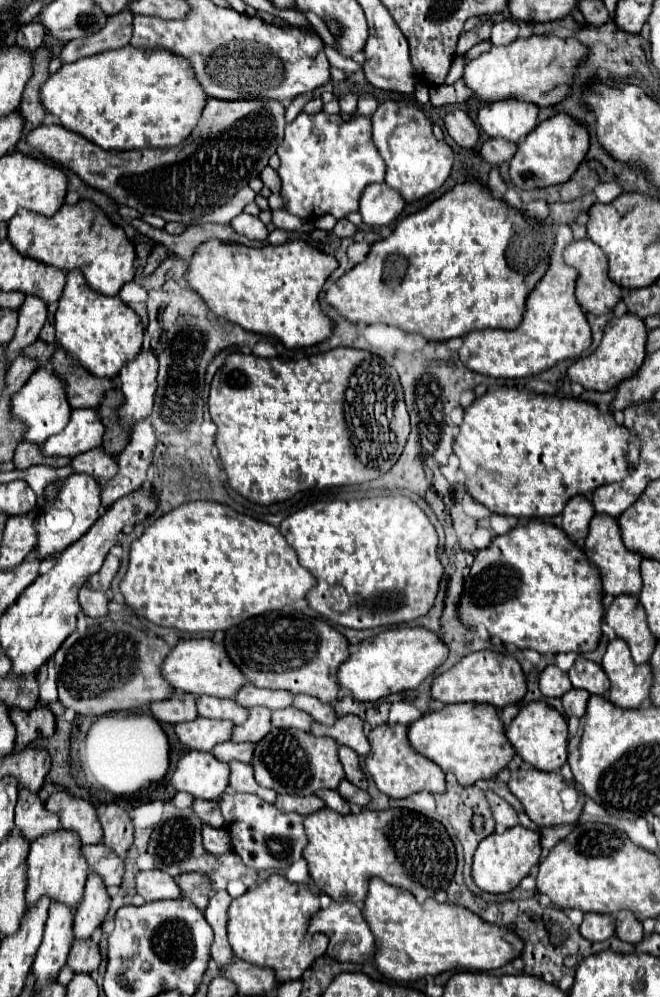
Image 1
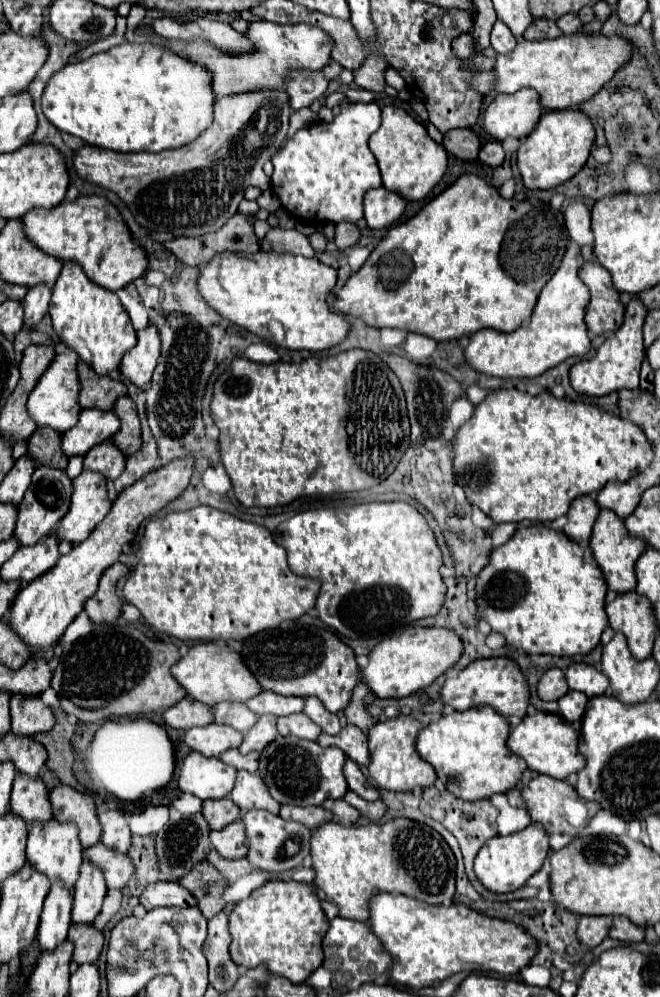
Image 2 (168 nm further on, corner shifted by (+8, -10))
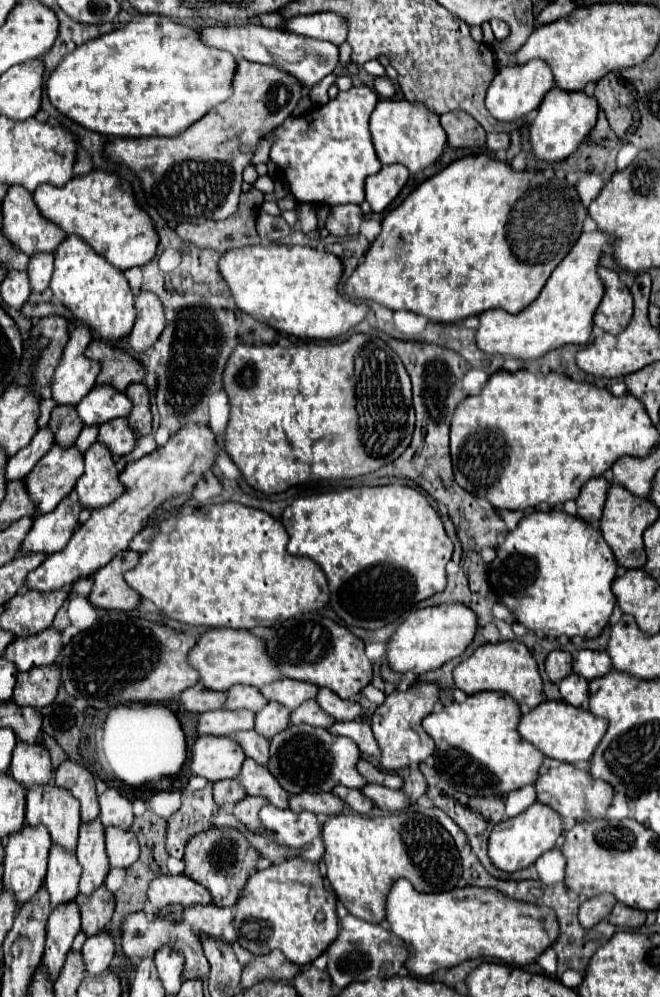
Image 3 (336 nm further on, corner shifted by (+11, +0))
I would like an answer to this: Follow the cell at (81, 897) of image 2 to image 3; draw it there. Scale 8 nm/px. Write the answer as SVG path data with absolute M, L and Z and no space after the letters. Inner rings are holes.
M101 820L81 822L75 854L83 866L79 894L91 894L105 882L105 876L111 868L105 852L105 826L101 826Z

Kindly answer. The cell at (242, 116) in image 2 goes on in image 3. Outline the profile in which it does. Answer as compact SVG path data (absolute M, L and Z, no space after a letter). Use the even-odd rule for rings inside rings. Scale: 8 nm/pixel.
M239 60L233 80L233 94L199 122L175 138L117 138L105 148L105 154L127 164L143 184L147 202L167 220L205 222L223 220L237 210L241 194L241 172L251 164L259 140L279 126L295 110L303 86L291 74L275 66Z

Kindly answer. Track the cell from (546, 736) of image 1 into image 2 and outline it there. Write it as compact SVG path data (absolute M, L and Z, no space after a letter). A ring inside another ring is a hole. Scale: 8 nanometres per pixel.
M536 712L522 718L522 722L512 728L508 736L508 748L526 760L528 768L538 774L548 774L556 780L564 780L572 772L578 772L584 766L584 758L578 754L578 734L570 728L566 720L562 720L556 714Z

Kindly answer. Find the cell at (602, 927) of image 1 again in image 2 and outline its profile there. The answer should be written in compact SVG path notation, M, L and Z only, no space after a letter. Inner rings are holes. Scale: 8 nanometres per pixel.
M582 916L576 930L576 938L580 940L580 944L592 950L608 936L610 926L612 926L610 916Z

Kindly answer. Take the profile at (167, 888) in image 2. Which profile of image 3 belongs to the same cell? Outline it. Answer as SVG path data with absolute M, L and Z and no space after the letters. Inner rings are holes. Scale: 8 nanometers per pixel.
M185 874L179 876L161 876L149 886L149 900L157 908L165 908L169 904L211 904L211 894L199 882L193 882Z

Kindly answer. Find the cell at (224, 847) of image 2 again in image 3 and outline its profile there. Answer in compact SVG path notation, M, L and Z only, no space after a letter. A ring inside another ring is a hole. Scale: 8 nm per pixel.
M247 796L247 798L243 798L241 802L235 804L233 814L247 826L249 832L261 834L259 810L261 810L261 806L265 806L265 804L269 804L267 798L261 798L261 796Z

